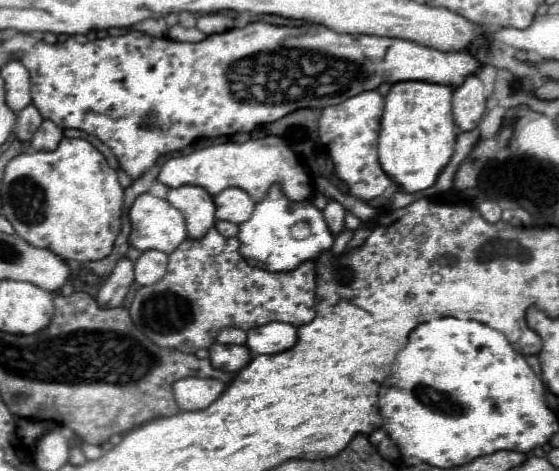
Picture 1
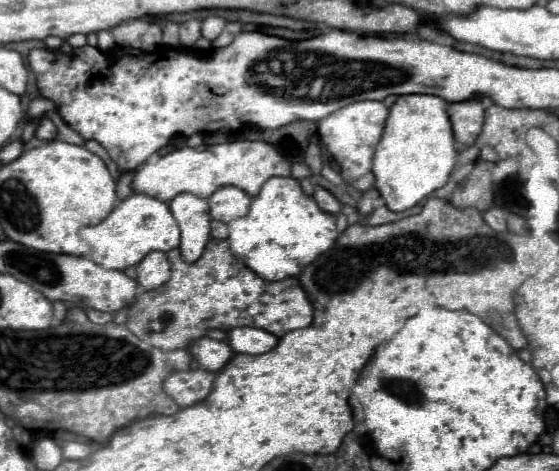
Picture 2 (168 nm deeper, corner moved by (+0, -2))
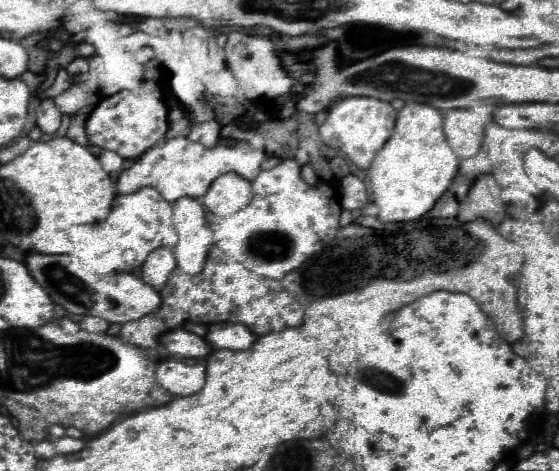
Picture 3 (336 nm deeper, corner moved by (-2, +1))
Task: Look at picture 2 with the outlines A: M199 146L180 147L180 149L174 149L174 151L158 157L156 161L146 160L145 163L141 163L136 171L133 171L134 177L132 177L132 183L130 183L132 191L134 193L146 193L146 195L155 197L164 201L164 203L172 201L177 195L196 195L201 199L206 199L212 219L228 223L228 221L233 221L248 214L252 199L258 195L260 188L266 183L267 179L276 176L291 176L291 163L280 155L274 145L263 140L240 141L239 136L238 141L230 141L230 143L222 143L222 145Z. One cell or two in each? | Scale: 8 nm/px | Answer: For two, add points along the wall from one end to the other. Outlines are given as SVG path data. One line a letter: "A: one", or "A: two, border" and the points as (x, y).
A: two, border (253, 197), (238, 186), (224, 185), (216, 189), (206, 199)

